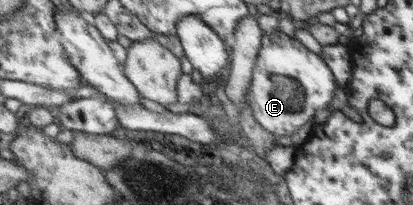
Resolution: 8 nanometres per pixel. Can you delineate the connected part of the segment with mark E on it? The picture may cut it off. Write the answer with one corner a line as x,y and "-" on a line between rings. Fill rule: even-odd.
281,31
278,33
264,32
262,43
263,46
257,57
251,86
246,94
247,102
252,109
256,122
266,130
275,136
291,136
293,132
297,132
297,128
301,128
309,120
313,121
313,116
317,114
317,110
324,110
328,104
333,102
339,82
332,68
325,62
320,53
311,52
309,48
302,46
295,37
291,38

